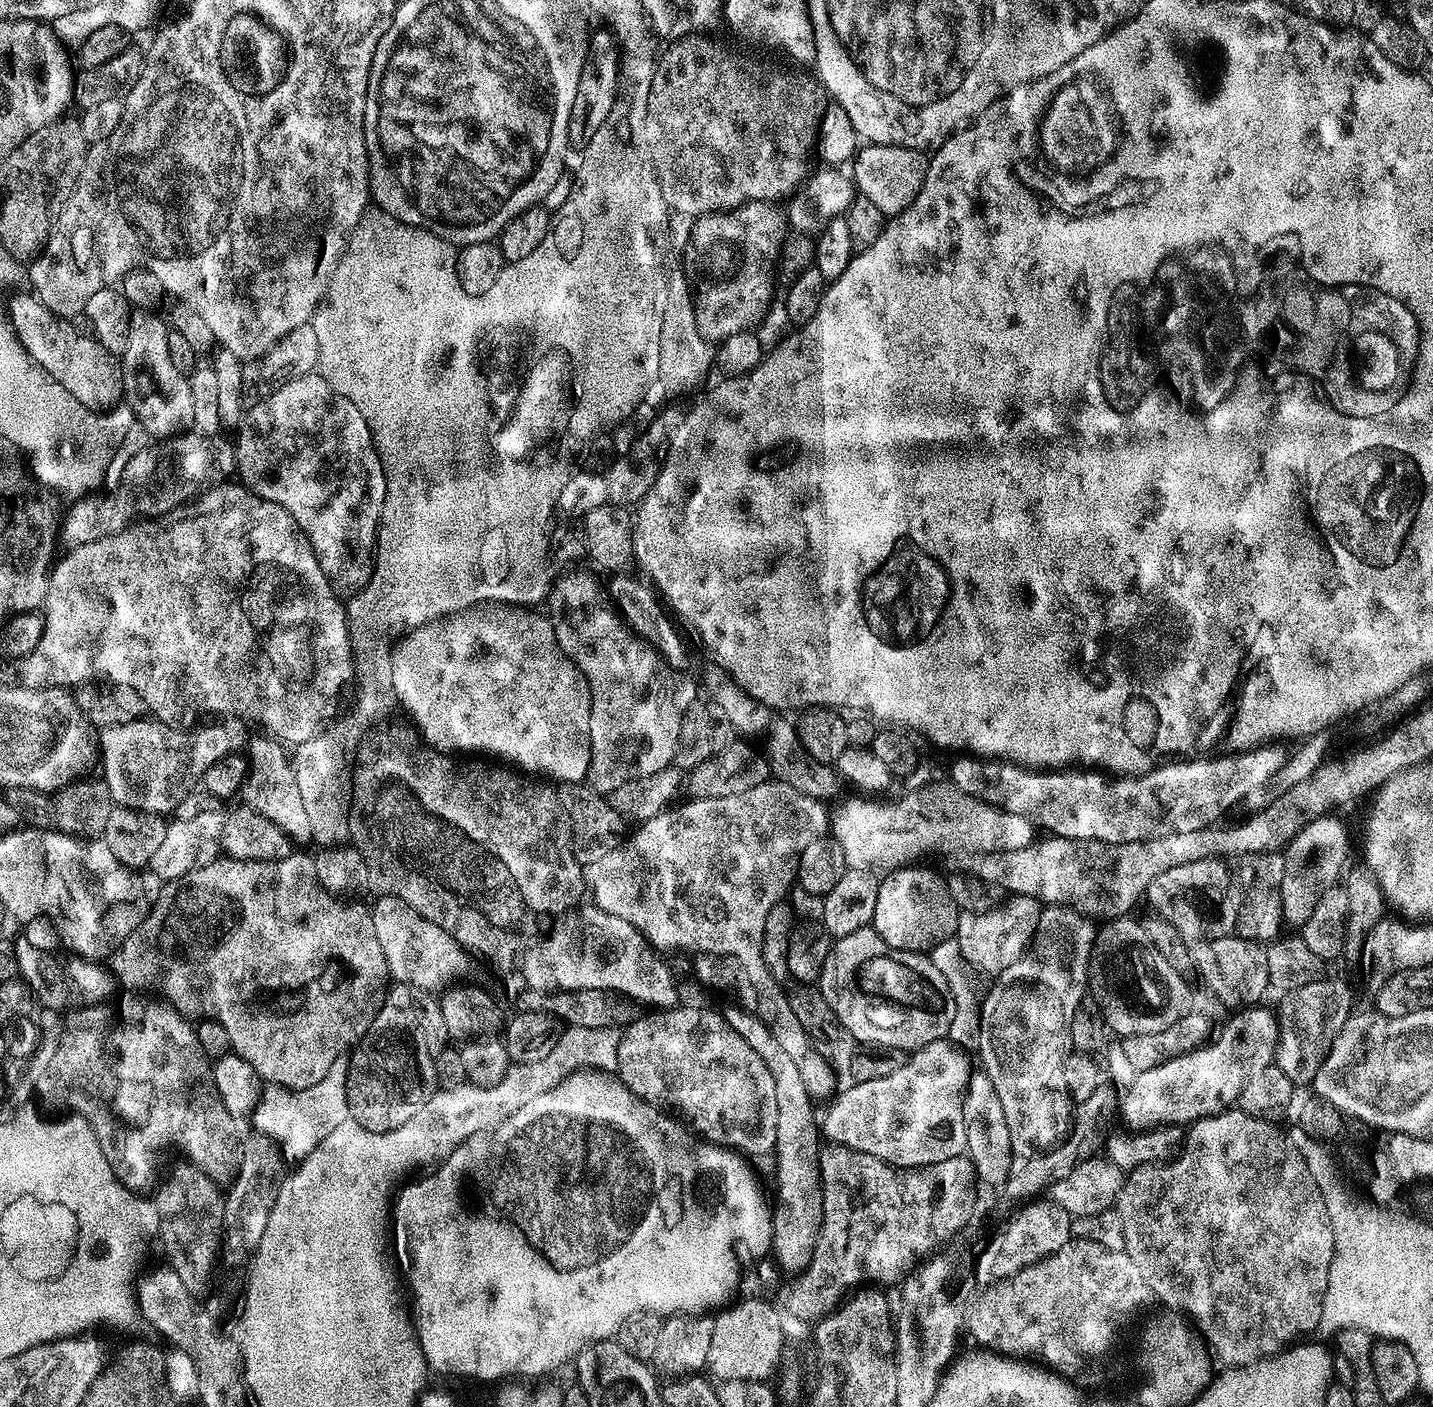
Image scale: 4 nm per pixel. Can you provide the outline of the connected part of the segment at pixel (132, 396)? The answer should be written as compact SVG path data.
M154 314L132 316L130 334L126 338L126 350L119 357L122 400L132 412L133 421L145 437L179 437L192 428L194 422L193 399L190 398L189 377L179 372L170 362L168 345L169 325L158 320Z

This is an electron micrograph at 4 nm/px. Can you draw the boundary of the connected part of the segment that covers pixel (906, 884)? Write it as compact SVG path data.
M924 866L897 868L880 881L878 906L874 906L871 927L890 947L897 948L899 952L924 954L943 940L953 939L956 934L958 909L954 898L950 898L945 877L920 867Z

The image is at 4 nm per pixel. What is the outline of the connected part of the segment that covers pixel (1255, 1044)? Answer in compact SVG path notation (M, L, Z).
M1252 1006L1247 1010L1241 1011L1228 1024L1228 1029L1220 1036L1220 1041L1216 1046L1203 1050L1203 1048L1197 1049L1194 1052L1188 1053L1178 1059L1171 1061L1165 1061L1164 1064L1155 1067L1154 1070L1146 1070L1145 1072L1137 1072L1131 1077L1130 1083L1127 1085L1128 1093L1123 1093L1122 1096L1122 1114L1124 1110L1124 1120L1129 1124L1129 1129L1132 1130L1159 1130L1165 1126L1191 1126L1198 1120L1205 1120L1208 1116L1216 1116L1219 1112L1223 1112L1235 1105L1239 1101L1242 1094L1242 1086L1246 1086L1246 1082L1251 1078L1253 1072L1263 1072L1273 1063L1275 1055L1275 1040L1277 1030L1275 1027L1275 1017L1271 1011L1267 1012L1264 1006Z

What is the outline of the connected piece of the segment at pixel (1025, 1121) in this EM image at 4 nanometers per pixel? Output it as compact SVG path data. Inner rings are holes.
M1045 907L1024 957L1013 968L999 973L997 980L1000 981L989 990L988 997L983 997L978 1045L980 1060L984 1063L982 1072L990 1078L994 1094L998 1094L998 1102L1002 1102L1002 1114L1006 1114L1006 1126L1010 1126L1012 1151L1019 1155L1021 1152L1021 1157L1031 1157L1061 1139L1062 1133L1056 1124L1064 1120L1065 1101L1056 1100L1056 1091L1059 1093L1064 1087L1062 1070L1066 1058L1074 1052L1070 1022L1074 1022L1074 1014L1086 1000L1088 967L1092 961L1092 945L1095 943L1096 932L1087 917L1069 908Z

